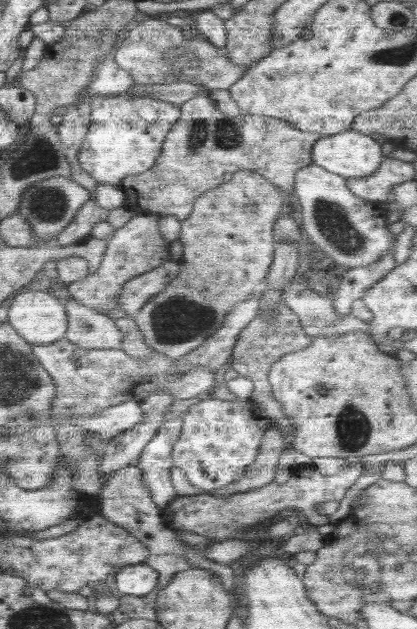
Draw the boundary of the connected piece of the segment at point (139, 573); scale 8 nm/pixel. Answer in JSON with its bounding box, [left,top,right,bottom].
[115,563,159,597]

